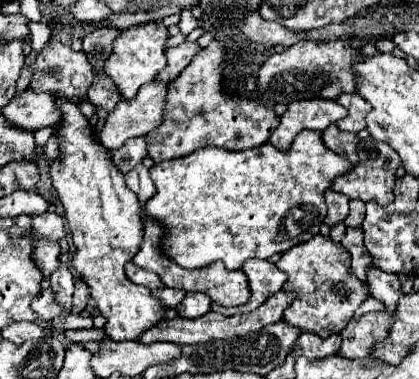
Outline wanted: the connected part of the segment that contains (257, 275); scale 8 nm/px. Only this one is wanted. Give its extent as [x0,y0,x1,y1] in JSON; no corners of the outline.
[212,260,286,316]

